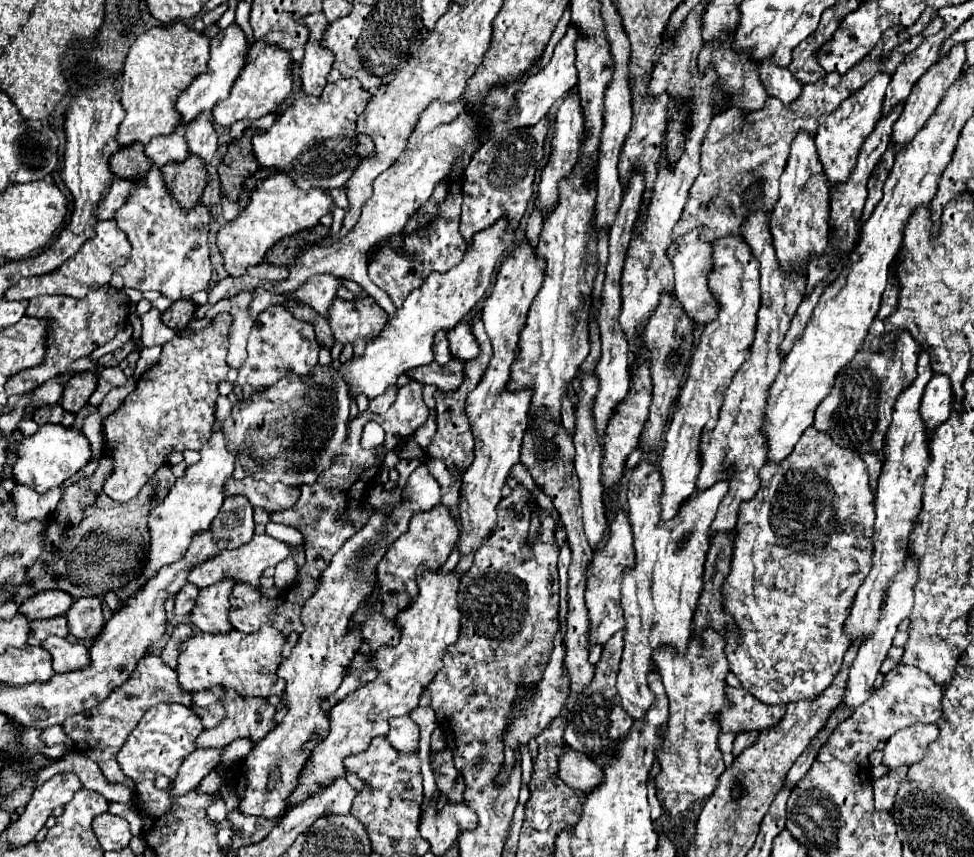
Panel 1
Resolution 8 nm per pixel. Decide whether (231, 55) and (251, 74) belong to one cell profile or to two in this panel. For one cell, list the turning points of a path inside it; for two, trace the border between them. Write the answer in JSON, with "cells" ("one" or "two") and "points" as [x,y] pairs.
{"cells":"two","points":[[222,101],[230,96],[238,75],[246,66],[246,61],[249,57],[248,51],[250,51],[251,46]]}

